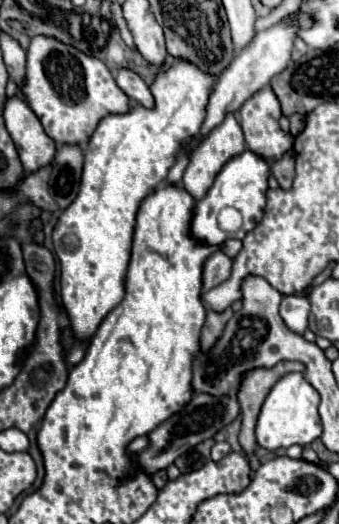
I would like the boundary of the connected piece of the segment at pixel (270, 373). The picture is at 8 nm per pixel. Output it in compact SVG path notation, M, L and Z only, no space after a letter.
M280 361L278 365L264 369L252 369L244 373L240 387L238 387L238 401L242 405L242 431L240 431L240 445L246 453L252 453L256 447L254 427L260 413L260 407L268 395L268 391L274 387L274 383L292 371L302 371L302 363L298 361Z

